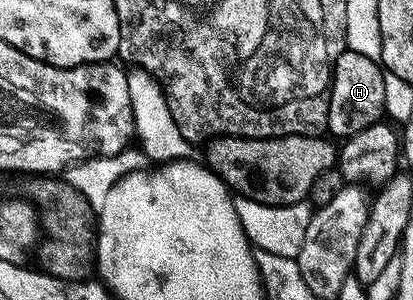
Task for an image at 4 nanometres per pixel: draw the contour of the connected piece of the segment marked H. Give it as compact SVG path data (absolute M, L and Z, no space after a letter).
M343 51L341 57L337 57L335 70L331 73L327 131L332 136L346 137L356 135L361 129L380 122L385 115L385 89L388 86L388 76L376 60L365 57L365 53Z

